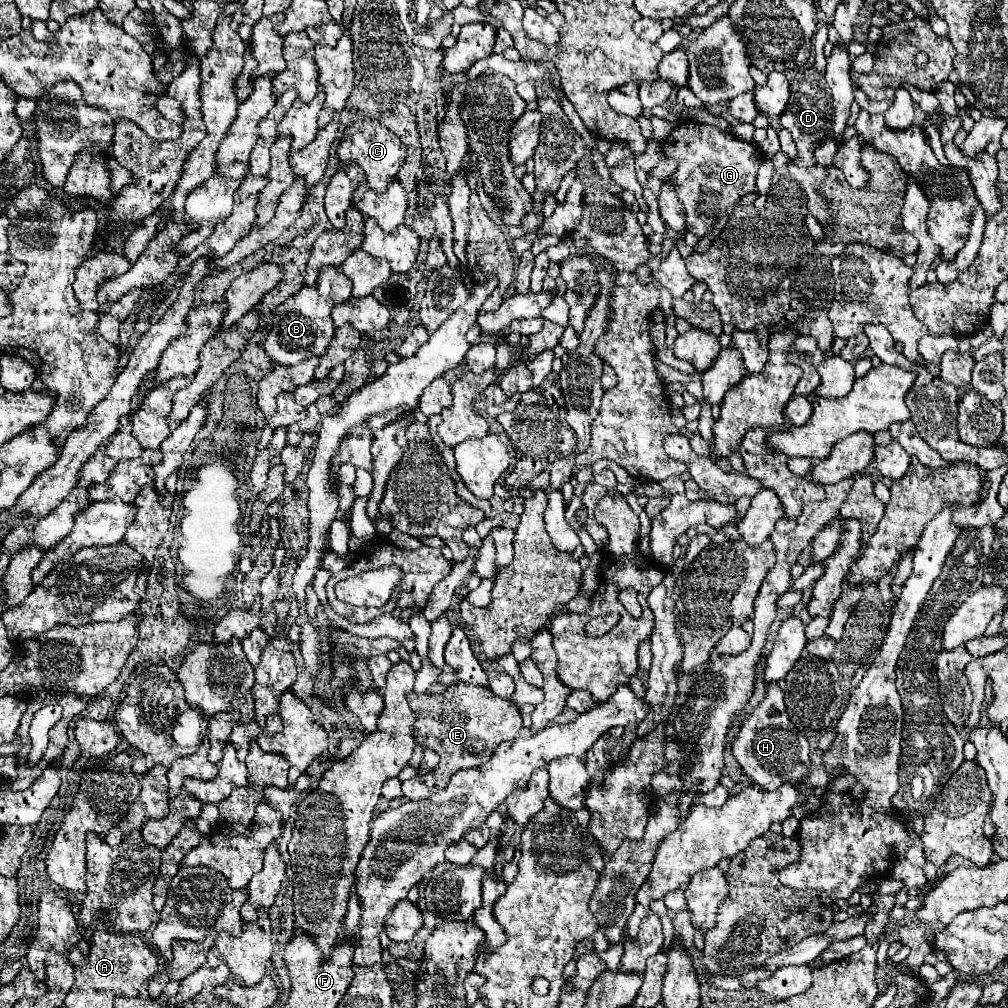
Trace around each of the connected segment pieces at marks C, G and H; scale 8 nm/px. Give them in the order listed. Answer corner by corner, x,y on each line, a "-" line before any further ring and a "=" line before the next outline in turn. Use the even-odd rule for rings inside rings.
360,119
356,121
352,127
348,127
344,131
344,139
338,147
338,159
342,163
358,163
364,173
366,173
366,183
370,185
370,189
374,193
384,193
388,189
388,183
396,177
398,167
400,167
400,159
398,159
398,137
388,131
386,127
382,127
376,119
=
682,123
668,135
662,151
678,161
678,171
670,181
678,185
678,197
686,207
688,231
698,237
708,235
714,223
740,197
748,193
760,195
756,187
756,173
762,161
762,151
758,145
740,141
732,133
720,131
712,125
-
700,165
708,165
708,173
702,173
=
778,683
768,685
766,699
742,723
740,733
732,743
732,753
744,775
750,777
754,785
762,787
762,791
774,791
782,783
790,783
796,789
802,787
800,783
810,769
810,745
808,739
788,719
784,709
784,693

